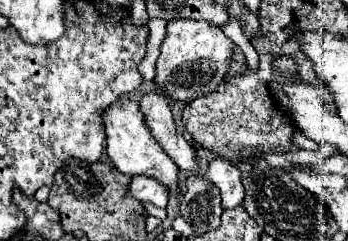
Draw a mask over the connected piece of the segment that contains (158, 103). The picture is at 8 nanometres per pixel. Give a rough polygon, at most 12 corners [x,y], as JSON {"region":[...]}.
{"region":[[147,91],[141,111],[163,151],[197,171],[195,149],[175,125],[167,95]]}

